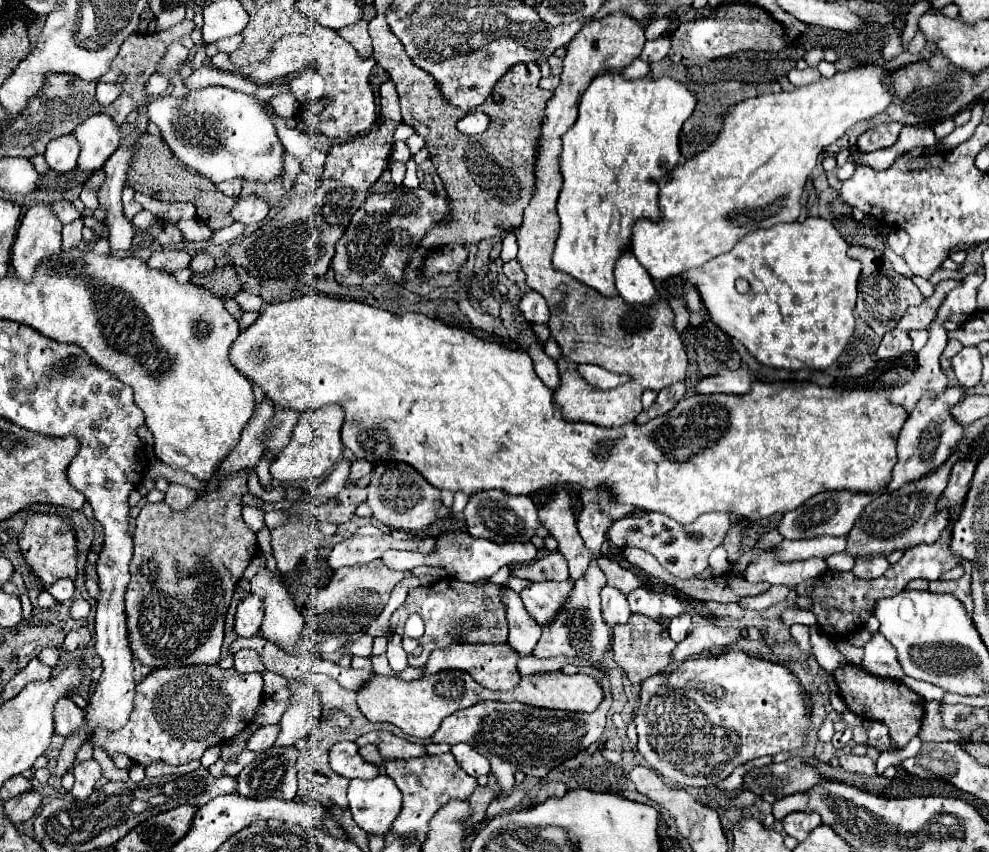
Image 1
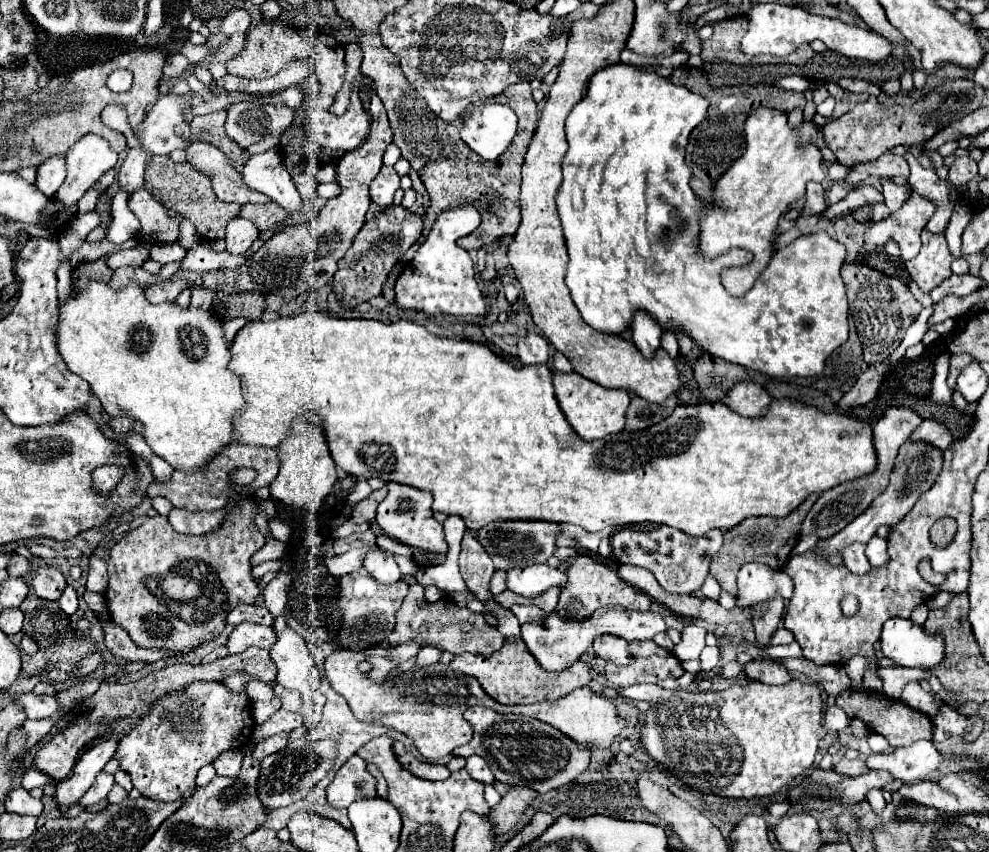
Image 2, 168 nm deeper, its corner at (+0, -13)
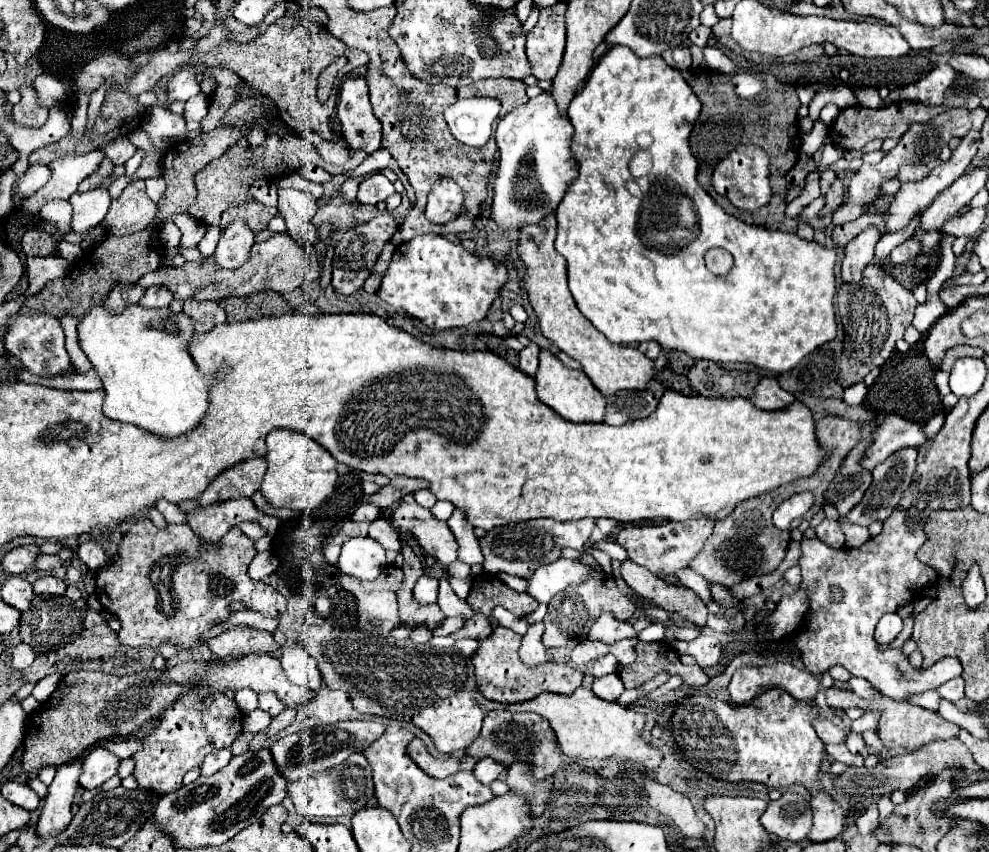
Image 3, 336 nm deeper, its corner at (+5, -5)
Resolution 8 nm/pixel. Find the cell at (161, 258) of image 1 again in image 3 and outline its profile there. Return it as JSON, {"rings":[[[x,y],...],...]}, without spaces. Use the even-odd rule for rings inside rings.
{"rings":[[[150,287],[150,289],[146,289],[144,297],[138,303],[146,309],[162,309],[172,303],[172,293],[162,287]]]}

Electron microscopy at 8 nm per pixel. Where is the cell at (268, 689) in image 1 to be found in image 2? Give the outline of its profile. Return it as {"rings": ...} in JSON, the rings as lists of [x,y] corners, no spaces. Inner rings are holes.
{"rings":[[[275,695],[271,701],[253,703],[253,719],[255,719],[255,723],[263,725],[279,707],[281,707],[281,697],[279,695]]]}

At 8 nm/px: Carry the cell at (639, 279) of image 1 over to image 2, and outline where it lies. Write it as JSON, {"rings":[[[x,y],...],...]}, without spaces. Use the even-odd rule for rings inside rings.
{"rings":[[[635,311],[633,313],[633,343],[641,349],[645,357],[653,357],[653,353],[659,349],[659,339],[661,339],[661,325],[649,317],[645,311]]]}

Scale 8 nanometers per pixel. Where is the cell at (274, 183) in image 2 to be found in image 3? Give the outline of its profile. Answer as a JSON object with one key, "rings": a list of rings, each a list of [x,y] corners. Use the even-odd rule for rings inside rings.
{"rings":[[[280,189],[278,197],[278,213],[286,219],[288,235],[294,237],[302,249],[312,251],[320,241],[318,229],[312,225],[312,217],[318,211],[316,199],[298,189]]]}

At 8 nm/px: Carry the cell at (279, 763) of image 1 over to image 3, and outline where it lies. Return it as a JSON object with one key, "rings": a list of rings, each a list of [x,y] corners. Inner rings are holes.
{"rings":[[[340,721],[336,725],[330,723],[330,725],[314,727],[310,731],[286,735],[286,737],[278,739],[276,743],[272,743],[270,751],[272,751],[272,757],[274,757],[280,773],[284,773],[284,777],[288,781],[296,781],[296,777],[304,777],[310,771],[324,771],[332,765],[340,765],[352,753],[362,753],[384,731],[386,731],[386,727],[376,721]]]}

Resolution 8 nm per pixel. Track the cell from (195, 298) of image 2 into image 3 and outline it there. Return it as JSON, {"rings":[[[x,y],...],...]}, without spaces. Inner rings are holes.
{"rings":[[[186,301],[184,303],[184,313],[188,317],[194,317],[194,331],[206,333],[212,327],[220,325],[226,321],[226,313],[220,307],[220,303],[214,301]]]}

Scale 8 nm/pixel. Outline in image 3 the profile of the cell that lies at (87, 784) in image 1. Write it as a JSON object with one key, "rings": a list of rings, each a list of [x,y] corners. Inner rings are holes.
{"rings":[[[94,747],[86,757],[84,757],[84,767],[80,775],[80,787],[82,789],[96,789],[104,781],[108,781],[112,775],[116,775],[120,765],[120,759],[112,755],[104,747]]]}

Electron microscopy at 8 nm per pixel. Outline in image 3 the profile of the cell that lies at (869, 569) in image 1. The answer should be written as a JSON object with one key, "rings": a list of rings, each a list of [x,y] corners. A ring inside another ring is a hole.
{"rings":[[[824,517],[818,525],[816,525],[816,535],[820,541],[824,541],[826,545],[830,545],[832,549],[842,549],[844,547],[844,533],[840,529],[840,523],[834,519]]]}

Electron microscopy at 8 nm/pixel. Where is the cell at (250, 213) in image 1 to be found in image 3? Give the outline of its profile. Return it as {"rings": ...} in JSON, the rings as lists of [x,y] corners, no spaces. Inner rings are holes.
{"rings":[[[234,221],[222,231],[214,261],[218,269],[236,269],[250,259],[250,247],[254,245],[254,233],[242,221]]]}

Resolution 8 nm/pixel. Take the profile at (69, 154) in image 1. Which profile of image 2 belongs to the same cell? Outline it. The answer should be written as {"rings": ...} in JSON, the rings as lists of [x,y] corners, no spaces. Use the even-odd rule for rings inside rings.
{"rings":[[[53,155],[37,169],[35,187],[47,197],[53,197],[61,187],[61,183],[65,181],[65,173],[67,173],[65,155]]]}

